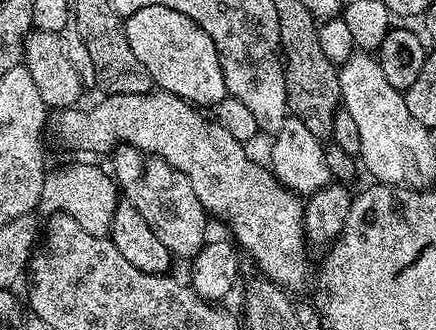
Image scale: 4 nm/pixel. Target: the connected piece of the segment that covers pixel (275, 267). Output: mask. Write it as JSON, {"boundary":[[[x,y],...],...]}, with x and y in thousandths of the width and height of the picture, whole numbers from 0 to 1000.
{"boundary":[[[344,282],[339,288],[252,288],[234,297],[234,312],[225,324],[213,324],[206,336],[183,336],[183,321],[170,318],[165,324],[147,327],[138,339],[140,348],[131,361],[131,409],[158,445],[179,445],[186,458],[243,458],[257,461],[271,439],[287,439],[303,445],[310,458],[321,458],[335,476],[358,476],[383,488],[383,500],[399,506],[411,524],[420,524],[429,536],[429,548],[438,561],[438,573],[447,573],[447,597],[456,597],[456,609],[472,633],[482,655],[489,652],[498,664],[509,664],[521,685],[534,697],[532,721],[539,727],[541,745],[571,761],[573,773],[599,806],[596,830],[606,842],[633,852],[647,873],[665,876],[663,870],[681,870],[700,845],[700,712],[704,715],[704,691],[700,685],[700,633],[693,606],[683,600],[674,582],[665,579],[661,567],[651,567],[635,533],[626,527],[615,503],[596,506],[585,485],[571,482],[564,436],[539,427],[539,415],[530,415],[530,403],[521,403],[521,391],[511,391],[511,379],[491,367],[486,358],[468,361],[463,339],[454,333],[445,315],[436,312],[431,300],[415,300],[406,288],[385,282]]]}

